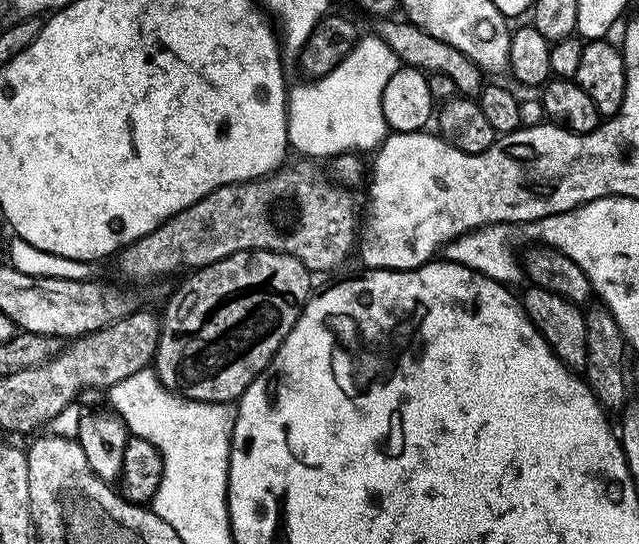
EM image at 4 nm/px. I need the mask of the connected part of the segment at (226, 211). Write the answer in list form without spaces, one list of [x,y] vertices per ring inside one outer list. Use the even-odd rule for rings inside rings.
[[[287,164],[261,178],[225,184],[209,192],[209,196],[197,200],[197,204],[189,204],[189,208],[177,212],[169,220],[153,228],[153,232],[138,238],[132,246],[120,250],[117,255],[119,270],[131,282],[155,282],[158,278],[169,277],[170,274],[194,272],[200,266],[208,266],[217,260],[228,258],[239,250],[268,250],[288,254],[301,260],[301,264],[309,272],[335,270],[350,254],[352,257],[356,249],[357,214],[355,218],[352,191],[338,181],[328,178],[322,178],[311,166]]]

